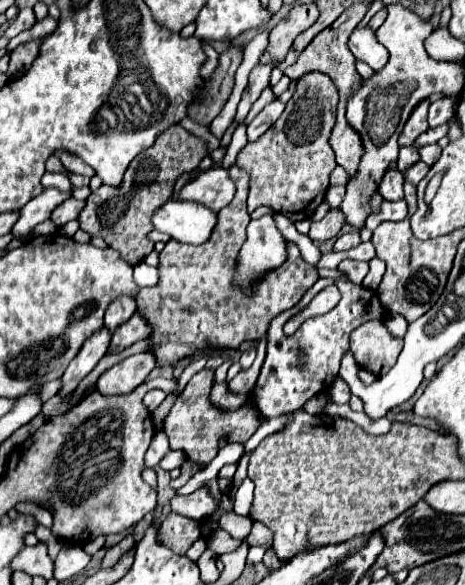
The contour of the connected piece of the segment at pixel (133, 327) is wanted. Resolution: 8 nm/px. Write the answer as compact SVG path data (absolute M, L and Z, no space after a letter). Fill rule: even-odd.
M135 313L123 327L119 327L119 329L113 333L113 339L111 339L111 345L109 345L107 355L121 353L123 349L127 349L129 345L133 345L135 341L145 339L145 333L149 333L149 329L145 329L145 321L141 321L141 319L137 317L137 313Z

